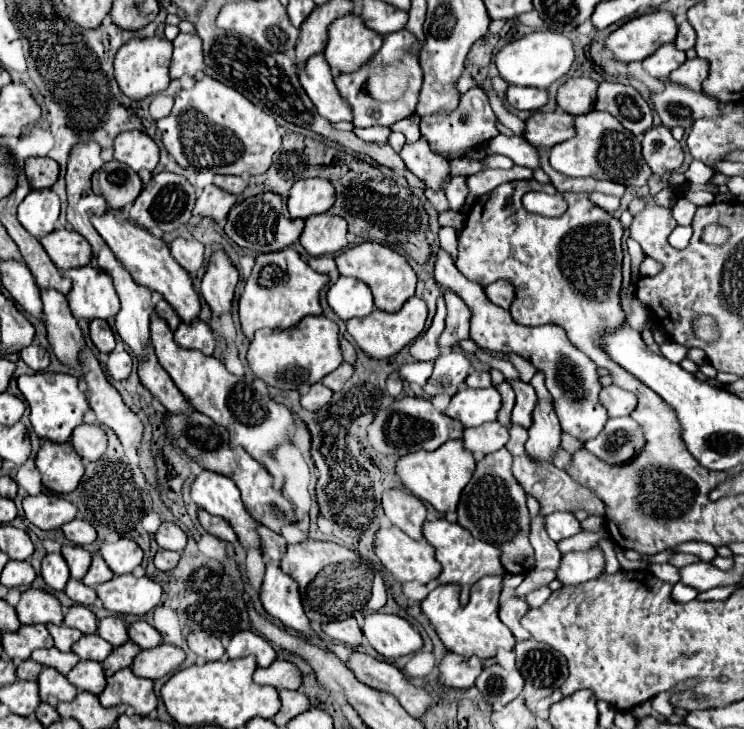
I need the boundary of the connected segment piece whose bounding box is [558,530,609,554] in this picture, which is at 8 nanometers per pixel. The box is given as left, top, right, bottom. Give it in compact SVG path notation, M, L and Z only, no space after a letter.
M601 530L599 532L580 532L580 534L576 534L576 536L570 536L570 538L566 538L566 540L560 540L558 542L558 550L562 552L562 554L566 554L566 552L586 552L586 550L590 550L592 546L597 545L598 541L602 538L607 538L609 536L606 530Z

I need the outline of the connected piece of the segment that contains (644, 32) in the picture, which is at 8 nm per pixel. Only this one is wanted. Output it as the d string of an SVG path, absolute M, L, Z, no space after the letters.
M658 10L624 22L604 40L604 48L614 54L614 60L628 64L634 60L644 60L660 44L674 42L674 38L676 22L672 14Z

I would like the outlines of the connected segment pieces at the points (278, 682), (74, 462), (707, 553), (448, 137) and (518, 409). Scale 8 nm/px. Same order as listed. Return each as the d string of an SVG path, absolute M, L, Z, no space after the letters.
M274 660L268 668L258 668L254 672L254 680L258 684L270 684L276 690L298 690L302 684L302 674L292 662Z
M46 440L36 456L36 468L42 474L42 484L56 492L68 494L76 490L84 476L84 462L76 454L72 442L50 442Z
M684 542L684 544L676 546L674 550L678 550L678 552L692 552L704 562L710 562L716 556L716 548L712 544L706 544L706 542Z
M470 88L466 94L460 96L458 108L452 112L434 112L430 116L424 116L420 122L420 132L422 136L428 138L428 144L432 152L436 154L458 154L466 148L486 144L494 136L498 136L496 128L496 116L490 108L490 102L484 94L482 88Z
M508 380L508 384L516 392L516 404L512 410L512 424L520 424L524 428L530 428L532 410L536 406L536 392L530 384L526 384L522 380Z

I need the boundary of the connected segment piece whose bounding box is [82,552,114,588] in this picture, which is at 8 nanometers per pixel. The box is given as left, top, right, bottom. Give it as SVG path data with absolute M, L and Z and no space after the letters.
M96 552L96 554L92 556L92 566L90 566L90 570L86 572L86 576L82 578L82 582L84 582L86 586L96 588L98 584L108 582L112 576L114 576L114 574L112 574L112 570L106 566L104 558L102 558L102 556Z

